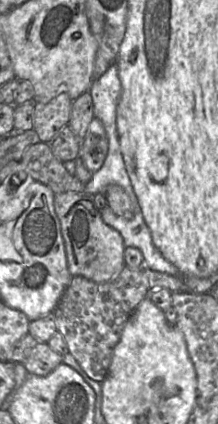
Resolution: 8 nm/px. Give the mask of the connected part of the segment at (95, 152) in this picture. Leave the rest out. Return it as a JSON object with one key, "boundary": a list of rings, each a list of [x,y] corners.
{"boundary":[[[94,117],[80,144],[80,154],[84,166],[92,174],[103,166],[108,154],[109,142],[102,122]]]}

